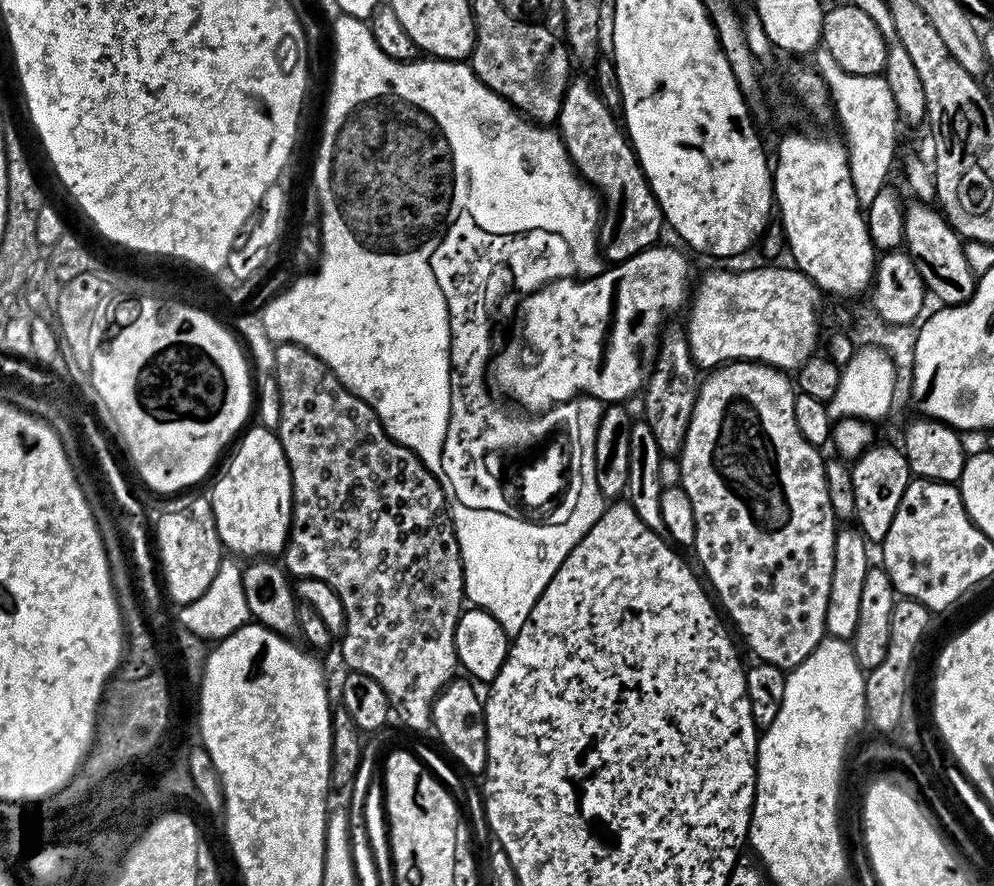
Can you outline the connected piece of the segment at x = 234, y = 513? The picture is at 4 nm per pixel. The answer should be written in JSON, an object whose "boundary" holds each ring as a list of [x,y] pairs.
{"boundary":[[[256,424],[256,427],[249,427],[242,435],[241,442],[231,458],[226,470],[222,476],[217,480],[214,490],[209,495],[212,509],[215,512],[215,524],[218,530],[220,543],[228,551],[234,550],[238,554],[248,556],[247,558],[274,558],[283,553],[283,550],[288,542],[288,534],[291,531],[291,519],[292,519],[292,479],[290,478],[290,470],[288,460],[285,457],[285,451],[282,450],[281,442],[275,431],[264,427],[260,424]]]}

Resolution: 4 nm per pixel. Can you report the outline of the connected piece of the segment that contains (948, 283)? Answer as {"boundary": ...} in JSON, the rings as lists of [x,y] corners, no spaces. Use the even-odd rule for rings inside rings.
{"boundary":[[[914,202],[912,206],[905,207],[904,214],[904,241],[909,255],[916,261],[920,275],[924,280],[925,289],[940,300],[943,305],[965,304],[973,296],[976,290],[977,279],[972,271],[971,261],[967,254],[962,238],[949,226],[943,215],[931,205]]]}

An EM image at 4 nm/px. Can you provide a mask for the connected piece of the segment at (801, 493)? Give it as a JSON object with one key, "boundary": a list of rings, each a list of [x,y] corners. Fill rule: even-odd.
{"boundary":[[[737,360],[703,377],[678,455],[678,484],[686,490],[694,510],[696,529],[691,547],[696,548],[695,563],[698,568],[700,563],[699,571],[708,578],[726,616],[728,611],[731,627],[744,635],[757,661],[791,670],[826,639],[826,606],[830,602],[830,578],[834,578],[838,521],[830,506],[830,494],[826,494],[825,457],[820,457],[821,449],[802,434],[794,418],[798,392],[793,381],[784,376],[779,368]]]}

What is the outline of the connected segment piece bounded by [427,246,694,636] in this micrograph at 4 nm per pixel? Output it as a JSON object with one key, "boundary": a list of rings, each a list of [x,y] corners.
{"boundary":[[[653,246],[637,252],[635,256],[627,257],[615,265],[616,268],[612,272],[612,276],[601,274],[595,276],[593,280],[588,280],[584,284],[556,284],[556,288],[548,288],[548,292],[540,292],[540,296],[536,296],[536,300],[532,300],[528,304],[528,328],[524,332],[524,344],[520,344],[520,348],[509,350],[508,356],[500,356],[500,360],[496,360],[496,380],[500,380],[500,388],[504,388],[504,392],[512,392],[512,396],[516,396],[516,400],[521,400],[524,404],[528,404],[528,408],[544,408],[547,404],[552,404],[552,400],[561,400],[561,402],[569,402],[579,392],[585,392],[586,395],[581,398],[577,404],[574,404],[574,415],[580,420],[581,445],[584,448],[584,492],[572,497],[570,511],[562,511],[552,516],[552,523],[549,520],[536,520],[536,516],[522,516],[518,511],[518,506],[512,504],[506,498],[501,498],[499,490],[499,482],[495,480],[493,484],[488,484],[488,492],[475,492],[472,488],[468,488],[468,476],[476,476],[476,472],[480,472],[483,478],[487,468],[480,468],[480,452],[484,452],[484,424],[476,424],[476,420],[452,420],[452,428],[448,428],[448,424],[444,424],[444,436],[440,436],[440,444],[436,444],[436,448],[440,448],[440,456],[436,456],[436,460],[432,460],[432,464],[428,465],[428,469],[436,475],[438,483],[442,486],[446,498],[447,509],[452,517],[455,536],[459,542],[459,552],[462,554],[463,560],[463,584],[465,599],[473,606],[485,610],[499,622],[501,628],[507,635],[514,636],[521,633],[531,614],[539,605],[542,590],[550,582],[550,578],[561,568],[562,562],[570,554],[570,550],[583,538],[593,523],[598,519],[600,513],[607,508],[608,502],[598,486],[596,476],[588,476],[588,456],[595,456],[595,448],[597,442],[597,434],[600,423],[603,422],[604,411],[606,409],[605,402],[600,400],[610,400],[606,402],[624,402],[635,393],[634,391],[639,385],[643,385],[644,378],[639,375],[640,368],[651,369],[656,362],[657,351],[660,347],[661,329],[666,323],[666,318],[672,318],[677,315],[676,311],[680,307],[685,307],[686,301],[690,296],[690,289],[694,284],[694,276],[692,280],[692,264],[688,261],[689,253],[687,251],[679,252],[676,248],[660,248],[661,246]]]}

